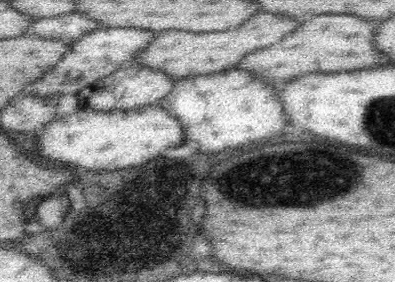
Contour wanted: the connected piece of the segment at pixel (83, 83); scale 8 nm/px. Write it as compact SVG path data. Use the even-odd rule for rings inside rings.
M107 27L97 29L93 33L85 33L71 40L71 49L61 57L61 61L53 69L49 69L51 73L43 73L43 77L39 81L33 81L31 87L25 89L25 93L39 97L49 97L49 95L59 97L59 93L75 94L121 68L127 69L133 66L137 55L143 53L157 35L157 32L148 29Z

